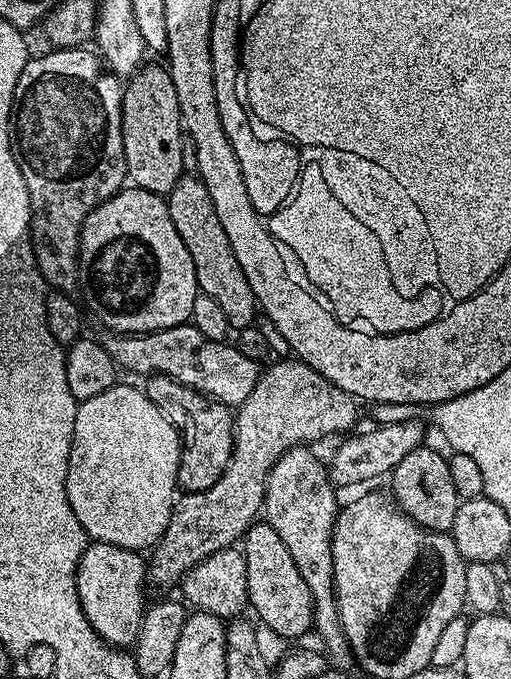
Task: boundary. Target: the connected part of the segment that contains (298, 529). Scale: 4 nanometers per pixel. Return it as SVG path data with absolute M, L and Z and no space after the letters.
M308 446L290 449L274 466L268 475L264 491L263 519L282 538L286 550L298 565L302 582L310 588L312 595L312 626L315 635L320 635L323 651L336 660L349 659L348 639L344 636L342 622L336 605L334 586L334 558L332 557L332 531L336 525L338 503L337 489L328 477L325 461L320 461Z

